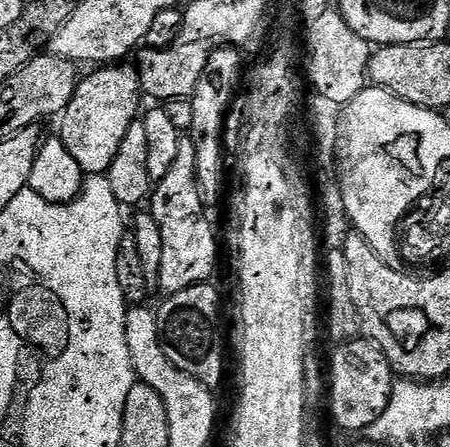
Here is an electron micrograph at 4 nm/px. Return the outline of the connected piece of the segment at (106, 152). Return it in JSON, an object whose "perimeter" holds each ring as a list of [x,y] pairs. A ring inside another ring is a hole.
{"perimeter":[[[104,64],[93,74],[88,74],[76,83],[76,91],[62,115],[64,143],[70,154],[84,170],[85,175],[103,175],[114,164],[122,139],[130,132],[130,124],[138,121],[142,83],[139,69],[135,65]]]}

